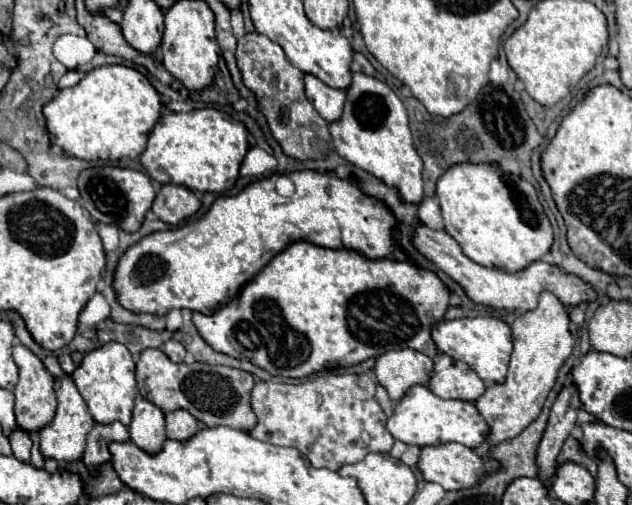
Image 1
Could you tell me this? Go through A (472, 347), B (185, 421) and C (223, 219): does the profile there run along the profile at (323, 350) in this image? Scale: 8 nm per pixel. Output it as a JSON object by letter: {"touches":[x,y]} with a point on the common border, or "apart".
{"A":{"touches":[432,337]},"B":"apart","C":{"touches":[279,252]}}

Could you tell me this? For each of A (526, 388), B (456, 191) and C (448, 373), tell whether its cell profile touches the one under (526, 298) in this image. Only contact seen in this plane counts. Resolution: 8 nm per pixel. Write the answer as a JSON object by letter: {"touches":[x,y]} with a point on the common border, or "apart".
{"A":{"touches":[538,299]},"B":{"touches":[483,264]},"C":"apart"}

